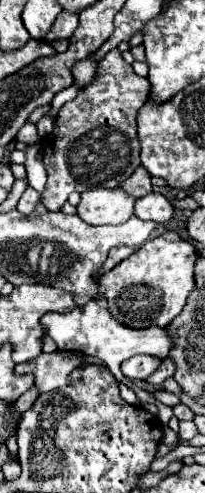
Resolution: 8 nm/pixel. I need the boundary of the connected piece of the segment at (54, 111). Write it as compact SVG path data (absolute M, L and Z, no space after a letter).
M72 85L56 94L52 101L52 109L46 113L46 115L57 117L58 111L61 109L62 105L72 99L75 99L76 95L78 95L78 91L81 91L80 87Z

